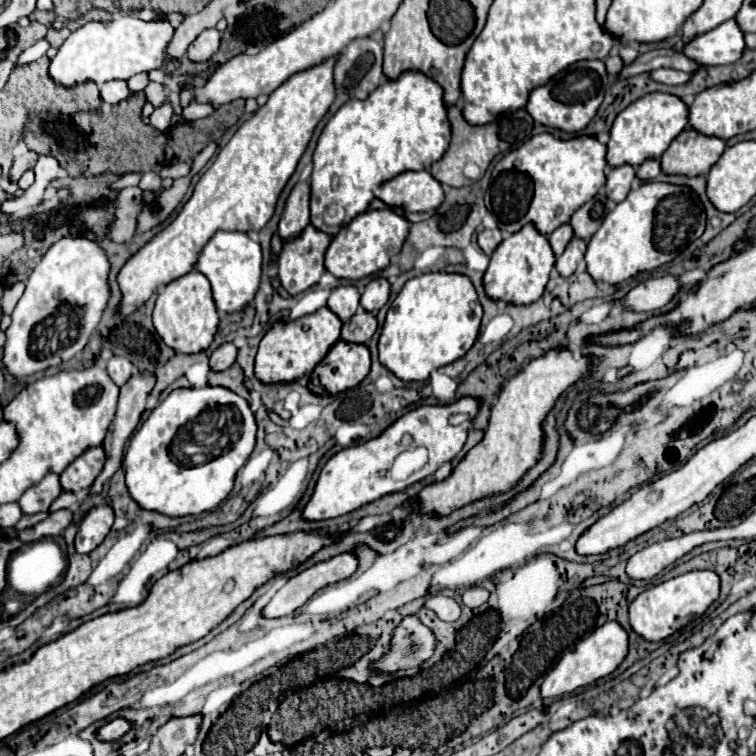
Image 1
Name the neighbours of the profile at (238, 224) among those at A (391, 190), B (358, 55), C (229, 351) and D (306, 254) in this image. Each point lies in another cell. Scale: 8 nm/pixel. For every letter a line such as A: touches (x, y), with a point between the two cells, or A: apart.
A: apart
B: touches (333, 77)
C: apart
D: apart

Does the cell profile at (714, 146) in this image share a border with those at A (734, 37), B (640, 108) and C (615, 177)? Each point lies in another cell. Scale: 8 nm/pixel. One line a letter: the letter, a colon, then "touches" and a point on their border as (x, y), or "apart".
A: apart
B: touches (671, 142)
C: apart

